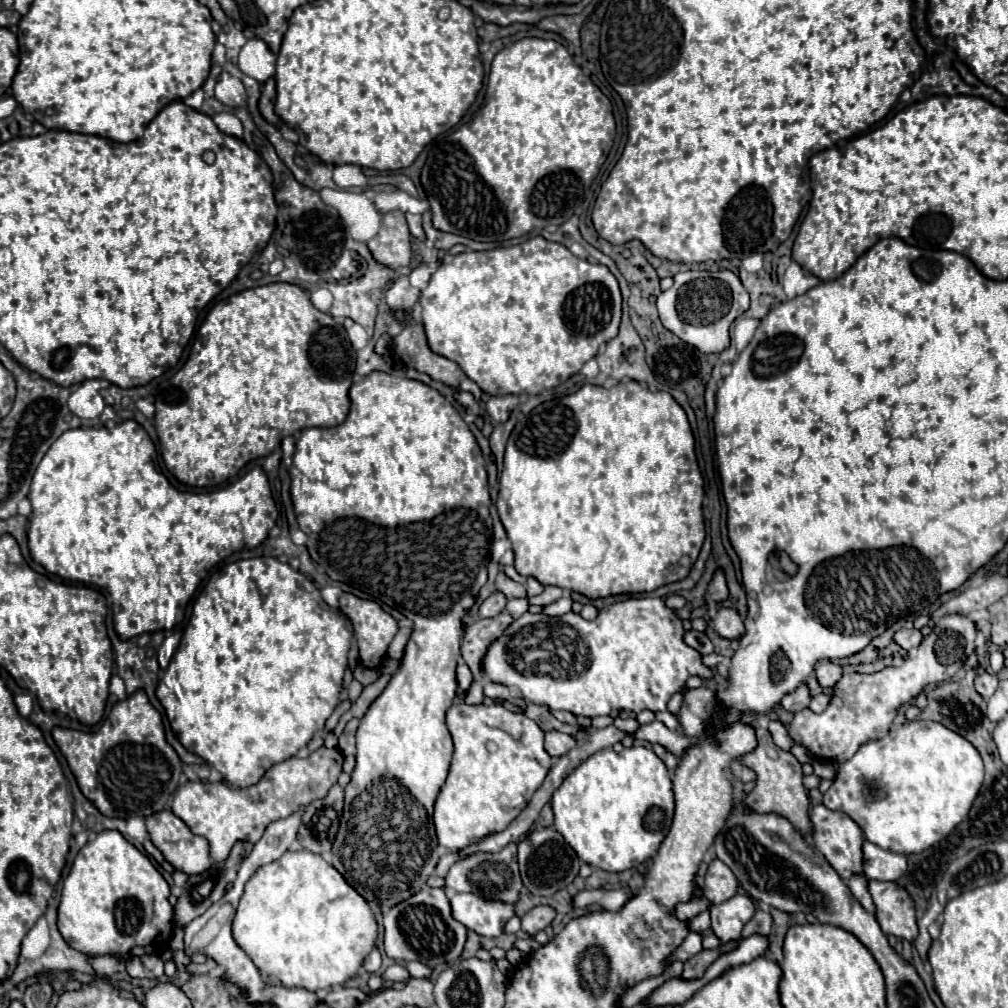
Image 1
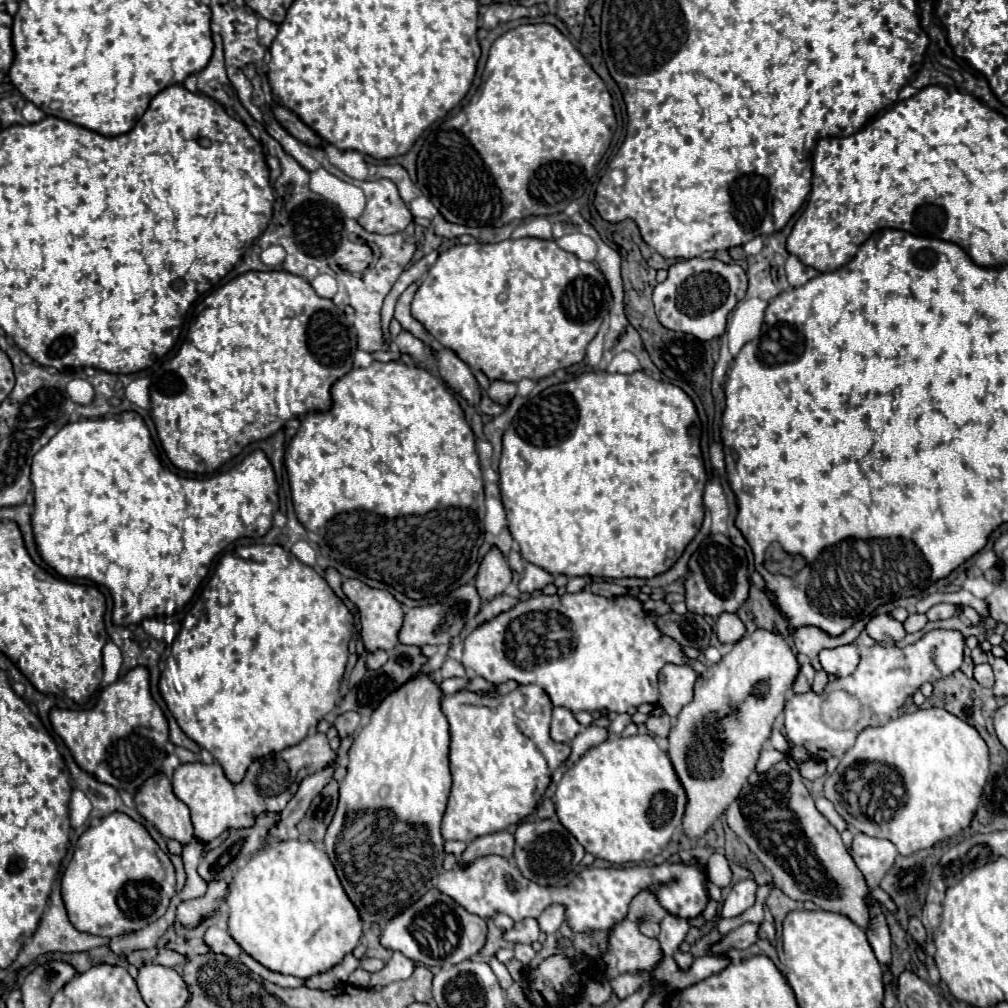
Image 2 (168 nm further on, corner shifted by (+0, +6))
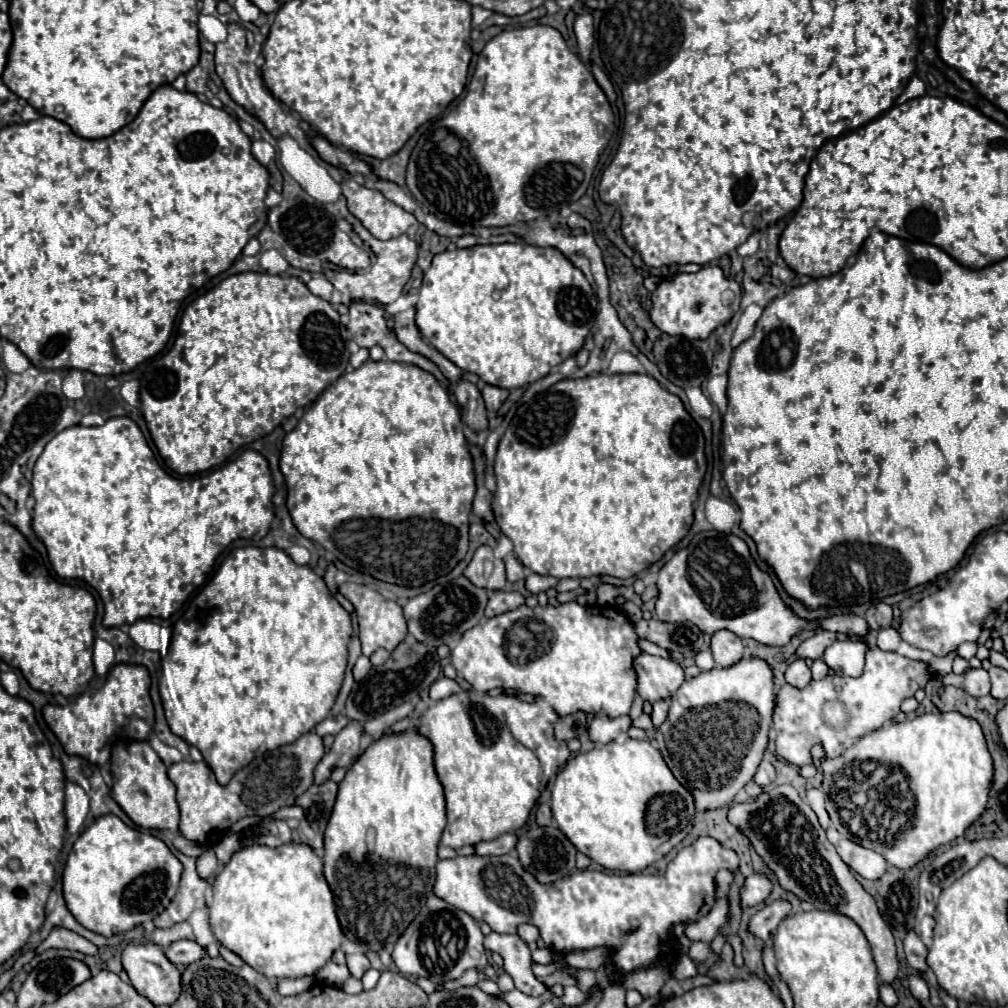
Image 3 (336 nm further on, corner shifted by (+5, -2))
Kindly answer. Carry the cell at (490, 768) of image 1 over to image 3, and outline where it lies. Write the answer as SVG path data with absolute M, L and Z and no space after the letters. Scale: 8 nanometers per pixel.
M463 690L429 706L421 718L419 732L433 742L435 770L439 782L445 788L447 826L441 838L445 846L455 850L461 846L475 846L483 840L495 840L501 834L517 832L527 822L529 812L535 806L547 780L557 774L557 770L569 760L571 754L565 742L557 742L553 738L555 720L557 712L541 696L535 696L533 702L523 702L513 696L491 698L487 694Z

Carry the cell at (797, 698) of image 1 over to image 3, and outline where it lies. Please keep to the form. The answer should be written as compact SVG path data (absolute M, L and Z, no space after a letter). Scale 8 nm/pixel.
M795 660L785 672L785 680L789 684L793 684L795 688L805 688L811 682L811 670L809 670L807 662L805 660Z

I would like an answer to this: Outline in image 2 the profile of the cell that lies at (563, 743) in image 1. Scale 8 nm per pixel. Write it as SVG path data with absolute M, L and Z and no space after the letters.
M554 708L554 716L552 716L552 726L550 726L550 734L556 742L566 742L570 744L574 740L574 736L580 732L580 724L574 716L572 710L568 708Z

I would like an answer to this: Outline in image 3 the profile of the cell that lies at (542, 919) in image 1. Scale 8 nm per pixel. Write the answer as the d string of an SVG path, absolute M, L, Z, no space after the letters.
M491 932L485 936L485 948L491 952L501 954L505 960L505 972L513 978L515 988L529 996L541 996L547 988L541 984L533 972L531 972L531 950L525 940L521 940L517 934L499 934Z

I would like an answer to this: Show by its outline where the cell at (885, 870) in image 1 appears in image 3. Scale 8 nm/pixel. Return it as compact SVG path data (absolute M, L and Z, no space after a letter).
M845 838L839 840L837 852L849 864L851 870L855 870L859 876L863 876L867 880L881 878L887 868L887 860L879 852L863 848L863 846L859 846L851 840L845 840Z

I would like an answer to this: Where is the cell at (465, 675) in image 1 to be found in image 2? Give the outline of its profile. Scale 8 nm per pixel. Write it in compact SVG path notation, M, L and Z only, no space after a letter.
M448 658L442 664L442 678L452 678L452 676L466 676L466 672L464 672L464 666L458 660Z

